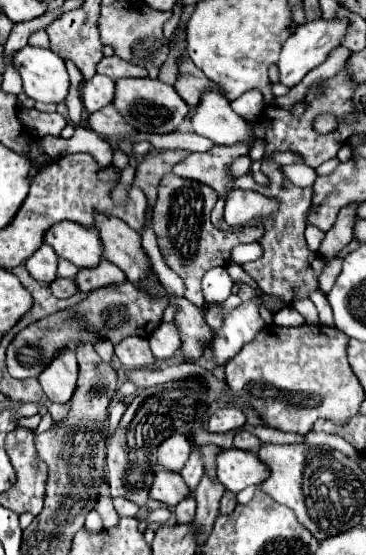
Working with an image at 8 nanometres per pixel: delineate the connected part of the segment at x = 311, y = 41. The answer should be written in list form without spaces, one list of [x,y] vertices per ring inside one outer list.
[[[317,19],[311,21],[307,25],[301,25],[293,31],[293,35],[283,43],[277,67],[279,67],[279,83],[285,87],[295,87],[297,83],[301,83],[301,79],[317,65],[321,65],[325,61],[325,57],[341,43],[341,37],[345,35],[347,29],[347,21],[325,21],[325,19]]]

